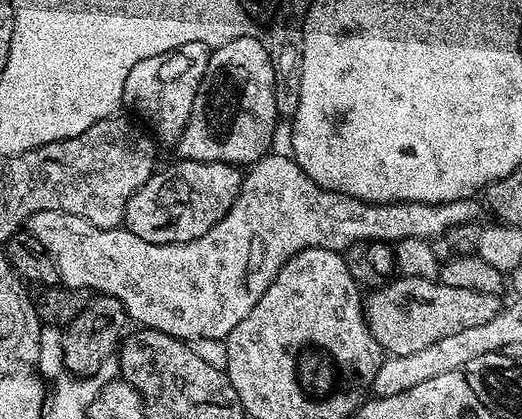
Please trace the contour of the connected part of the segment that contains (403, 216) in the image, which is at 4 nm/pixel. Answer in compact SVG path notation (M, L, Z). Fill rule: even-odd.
M269 152L268 156L261 159L261 161L252 162L250 168L244 173L244 182L240 188L238 199L234 199L230 211L226 211L224 218L218 223L214 223L214 227L210 227L210 231L206 231L206 235L202 235L198 239L187 241L181 245L146 243L146 239L138 239L138 235L134 235L126 228L99 229L78 215L59 213L58 211L38 211L37 213L33 213L28 218L26 229L27 232L34 235L34 239L38 239L38 243L42 243L42 247L46 247L46 251L54 259L56 270L60 273L60 281L67 288L95 291L97 294L105 297L118 299L123 303L129 318L133 322L137 321L135 323L137 326L146 329L157 329L171 337L179 337L185 343L191 343L200 340L201 337L205 337L211 341L224 341L230 335L230 331L234 331L234 327L238 327L238 323L242 323L242 319L246 319L246 315L250 315L250 311L254 311L254 303L258 303L258 299L262 299L266 287L270 287L270 283L278 275L280 268L295 253L300 253L304 249L329 249L330 251L339 253L343 250L351 249L353 245L356 245L360 241L395 243L402 239L420 239L432 243L435 242L436 238L444 236L451 229L457 229L463 225L477 224L481 220L479 217L485 216L486 213L485 206L481 202L479 205L479 200L476 197L467 197L466 199L458 199L457 201L443 201L437 205L424 205L420 201L395 201L393 205L375 205L369 201L359 201L353 197L347 197L344 193L335 193L329 189L323 189L321 185L314 183L314 179L310 179L310 175L306 175L306 171L302 171L302 167L298 167L298 163L292 160L291 156L284 154L283 157L282 154L276 152Z

